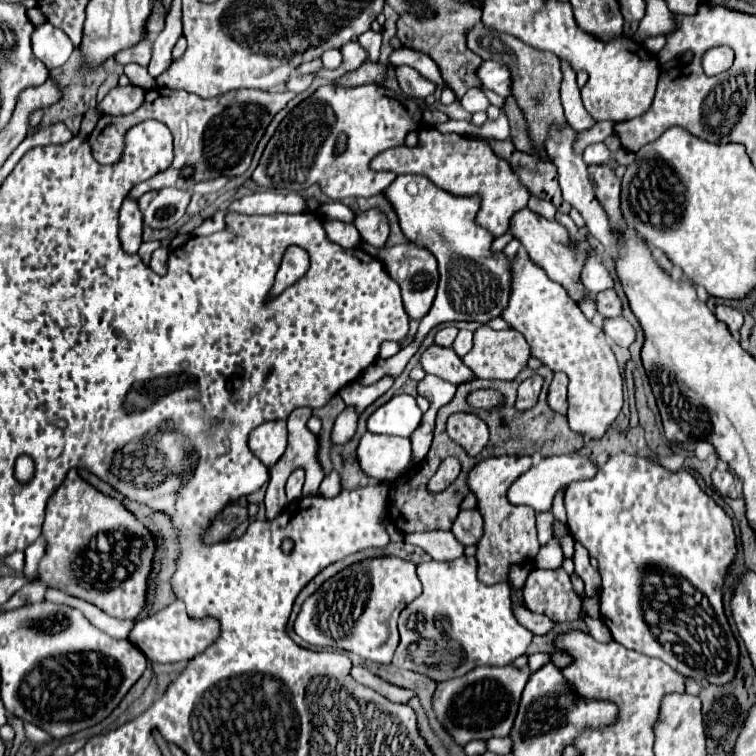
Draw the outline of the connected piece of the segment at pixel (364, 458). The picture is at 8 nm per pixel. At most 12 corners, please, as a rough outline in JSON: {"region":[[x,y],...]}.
{"region":[[365,432],[355,454],[375,480],[411,466],[409,438]]}

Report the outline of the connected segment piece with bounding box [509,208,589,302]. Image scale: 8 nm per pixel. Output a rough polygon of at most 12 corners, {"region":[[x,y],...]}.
{"region":[[529,208],[509,228],[531,260],[565,286],[571,300],[589,294],[579,280],[585,250],[569,248],[557,220]]}

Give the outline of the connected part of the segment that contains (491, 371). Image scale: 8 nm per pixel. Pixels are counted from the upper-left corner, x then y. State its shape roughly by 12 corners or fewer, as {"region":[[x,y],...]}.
{"region":[[479,326],[463,364],[485,380],[513,380],[529,360],[525,338]]}

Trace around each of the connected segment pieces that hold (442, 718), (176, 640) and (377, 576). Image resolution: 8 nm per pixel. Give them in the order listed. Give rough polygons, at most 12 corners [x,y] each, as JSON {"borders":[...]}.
{"borders":[[[475,668],[433,694],[459,746],[507,736],[529,672]],[[185,604],[137,620],[129,640],[151,662],[181,662],[219,634]],[[395,556],[341,570],[305,600],[295,632],[387,666],[419,594]]]}

